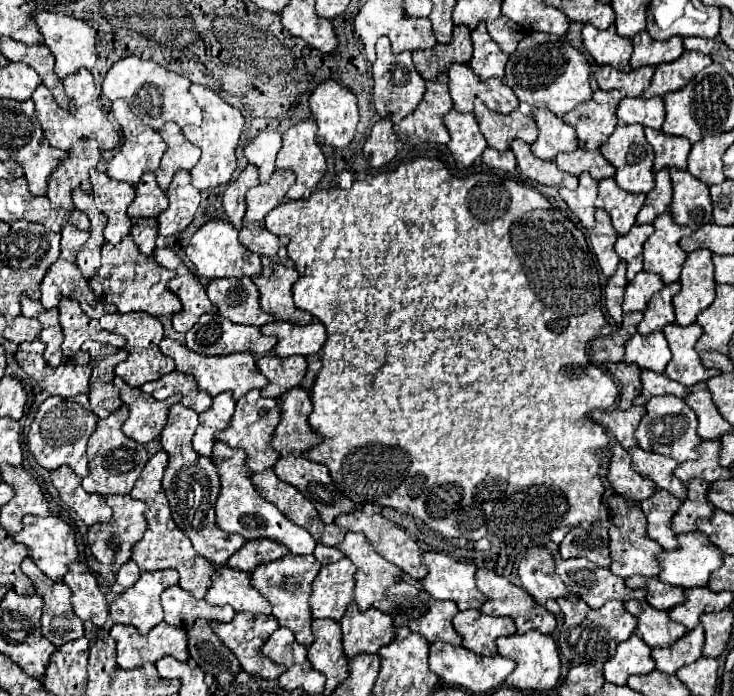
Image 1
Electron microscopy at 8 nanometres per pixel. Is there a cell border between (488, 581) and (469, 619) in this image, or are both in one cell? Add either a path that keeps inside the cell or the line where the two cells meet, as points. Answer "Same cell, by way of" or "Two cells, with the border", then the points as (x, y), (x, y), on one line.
Two cells, with the border (480, 609), (484, 614), (487, 614), (488, 616), (510, 617), (515, 622), (517, 633)

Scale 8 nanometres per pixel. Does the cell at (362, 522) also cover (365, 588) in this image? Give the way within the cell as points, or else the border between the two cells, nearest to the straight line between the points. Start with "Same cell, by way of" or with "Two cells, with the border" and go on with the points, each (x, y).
Two cells, with the border (347, 531), (364, 533), (372, 543), (372, 546), (380, 553), (380, 556), (401, 568), (412, 578), (422, 581)

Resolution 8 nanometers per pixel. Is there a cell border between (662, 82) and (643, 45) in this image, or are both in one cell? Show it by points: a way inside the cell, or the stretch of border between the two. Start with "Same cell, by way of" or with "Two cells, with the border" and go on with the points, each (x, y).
Two cells, with the border (655, 67), (658, 67), (660, 64), (670, 63), (674, 60), (677, 60), (678, 58), (680, 58), (680, 56), (682, 56), (685, 50)

